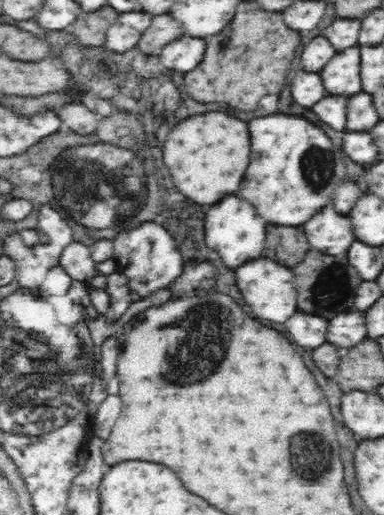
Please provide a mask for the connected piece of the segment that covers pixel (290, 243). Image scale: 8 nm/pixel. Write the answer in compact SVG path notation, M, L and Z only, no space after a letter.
M267 226L267 258L275 258L279 262L283 262L285 258L301 258L305 256L307 248L309 244L305 232L299 226Z

